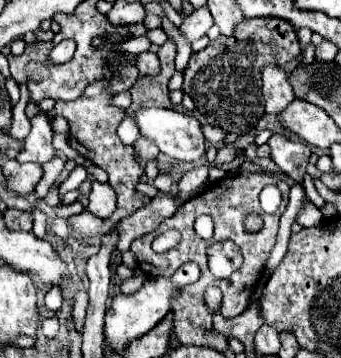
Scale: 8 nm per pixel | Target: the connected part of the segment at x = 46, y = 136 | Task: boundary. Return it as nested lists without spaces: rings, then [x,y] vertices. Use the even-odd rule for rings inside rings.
[[[34,116],[30,120],[32,130],[24,140],[24,150],[18,152],[18,162],[36,162],[46,164],[56,156],[56,148],[52,146],[52,128],[46,116]]]

